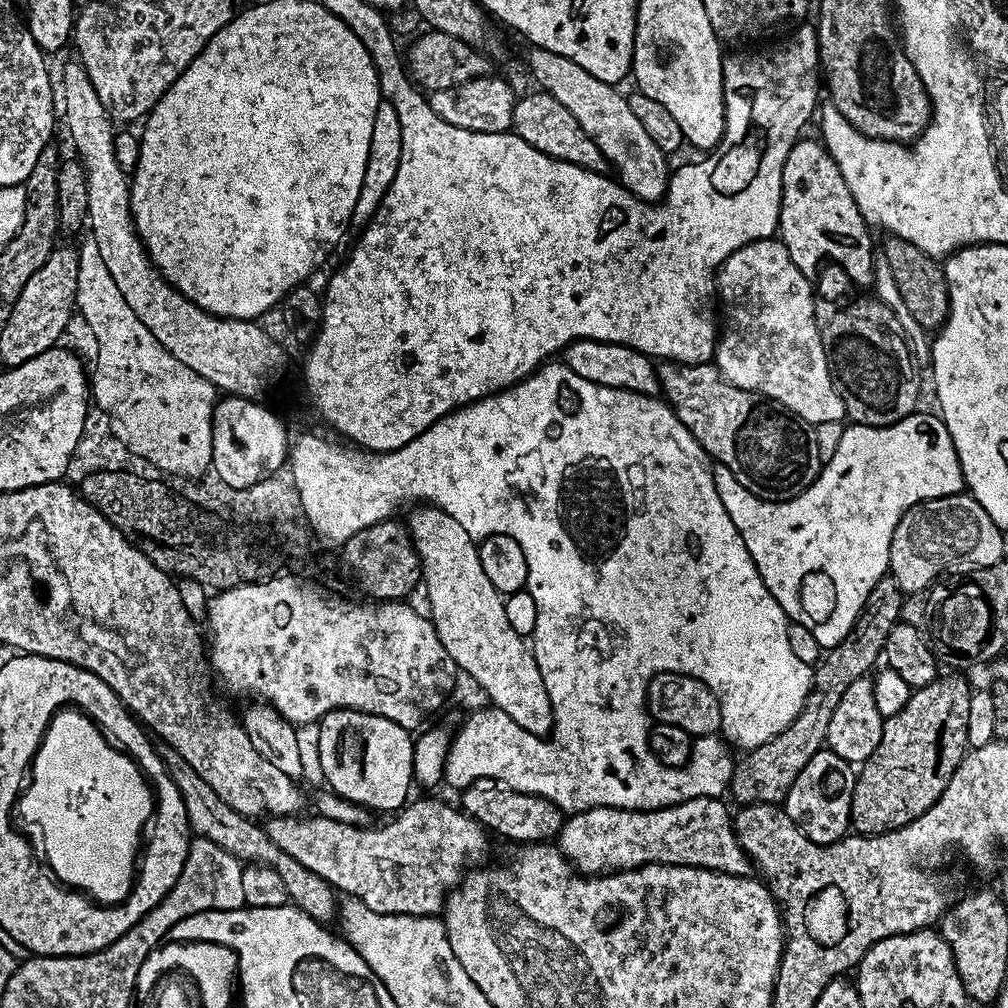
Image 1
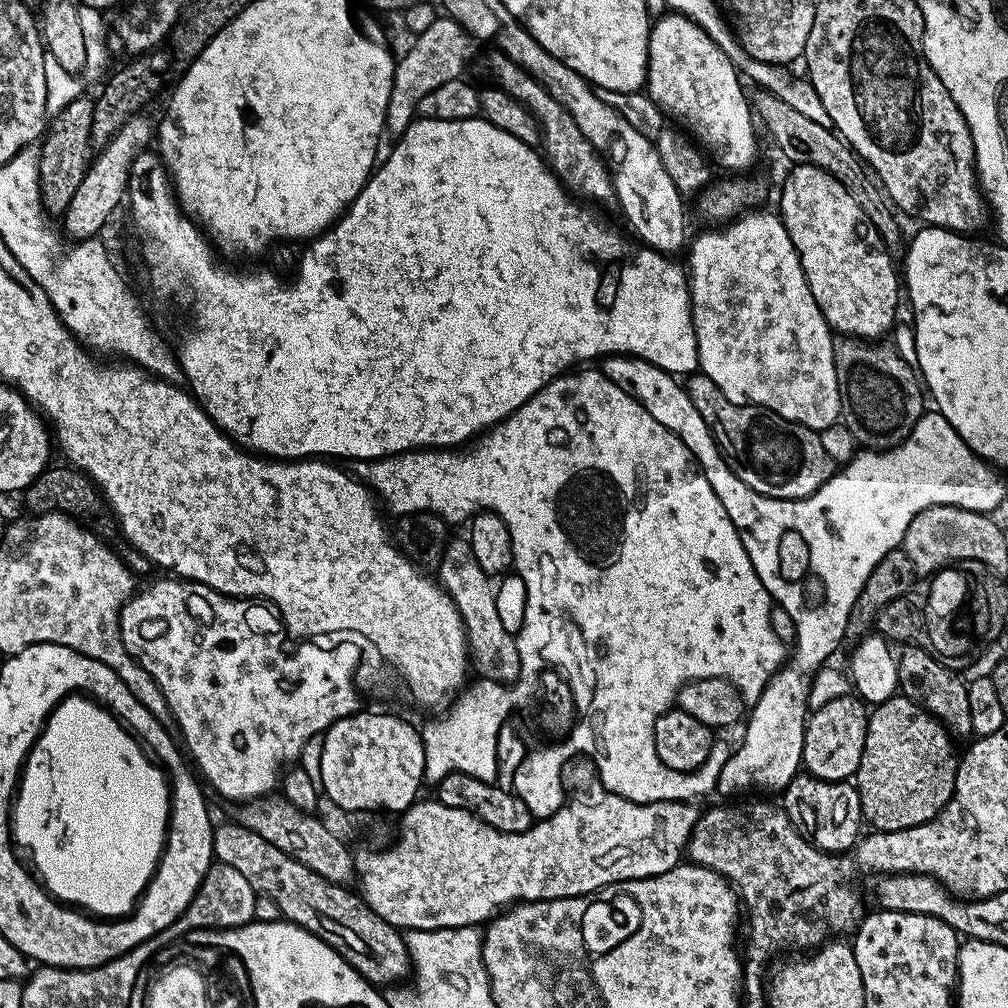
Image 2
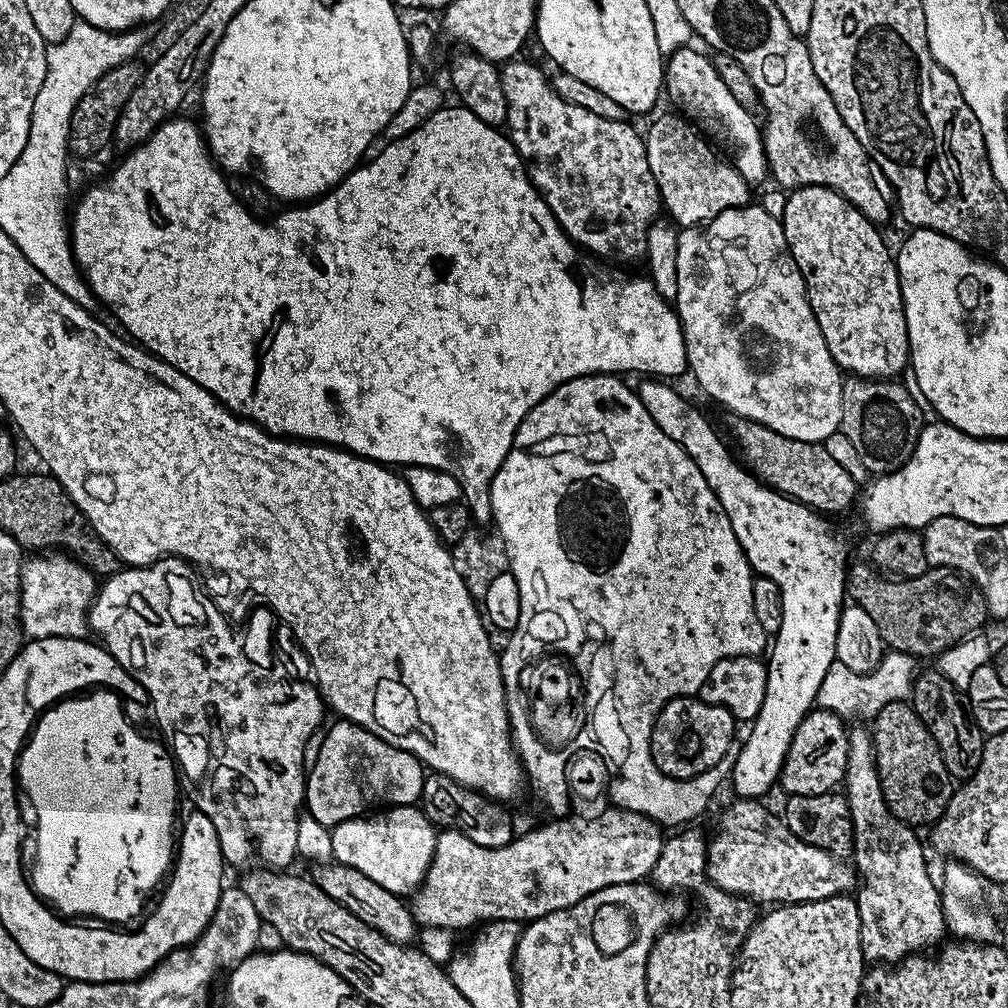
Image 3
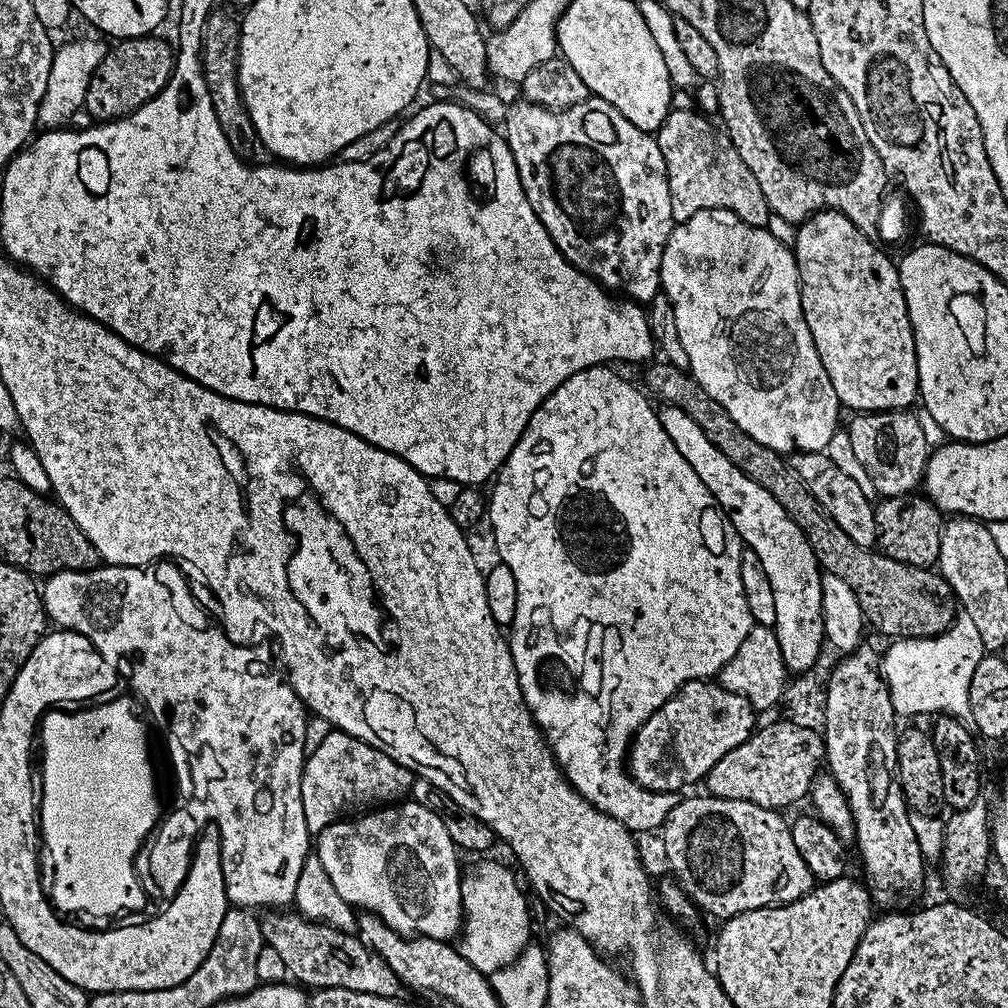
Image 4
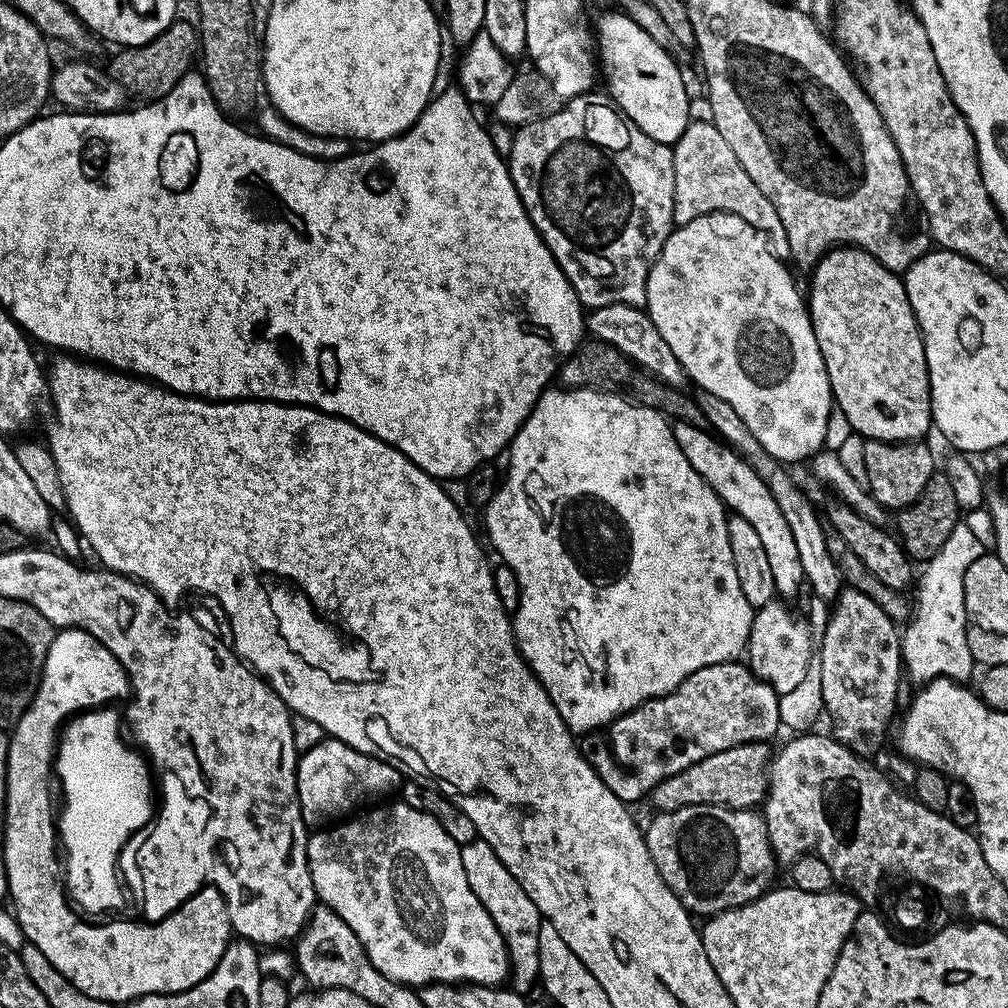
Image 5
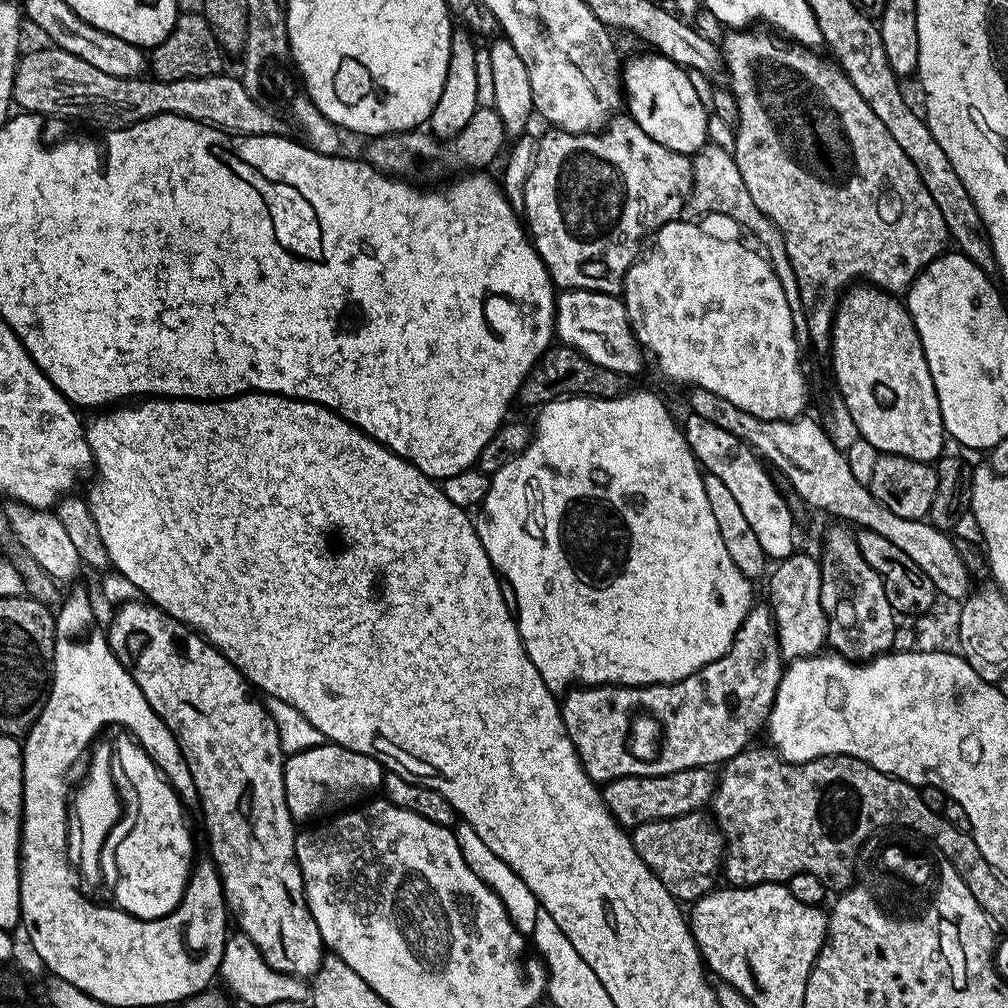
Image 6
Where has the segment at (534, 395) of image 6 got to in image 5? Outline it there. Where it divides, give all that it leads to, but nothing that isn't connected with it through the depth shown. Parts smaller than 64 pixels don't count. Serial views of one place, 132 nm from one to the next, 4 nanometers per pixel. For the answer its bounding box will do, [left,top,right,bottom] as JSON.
[558,338,706,428]

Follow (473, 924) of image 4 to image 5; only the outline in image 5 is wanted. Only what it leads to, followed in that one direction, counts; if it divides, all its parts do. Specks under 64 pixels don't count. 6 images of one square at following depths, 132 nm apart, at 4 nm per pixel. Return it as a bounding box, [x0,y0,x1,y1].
[460,838,542,994]

